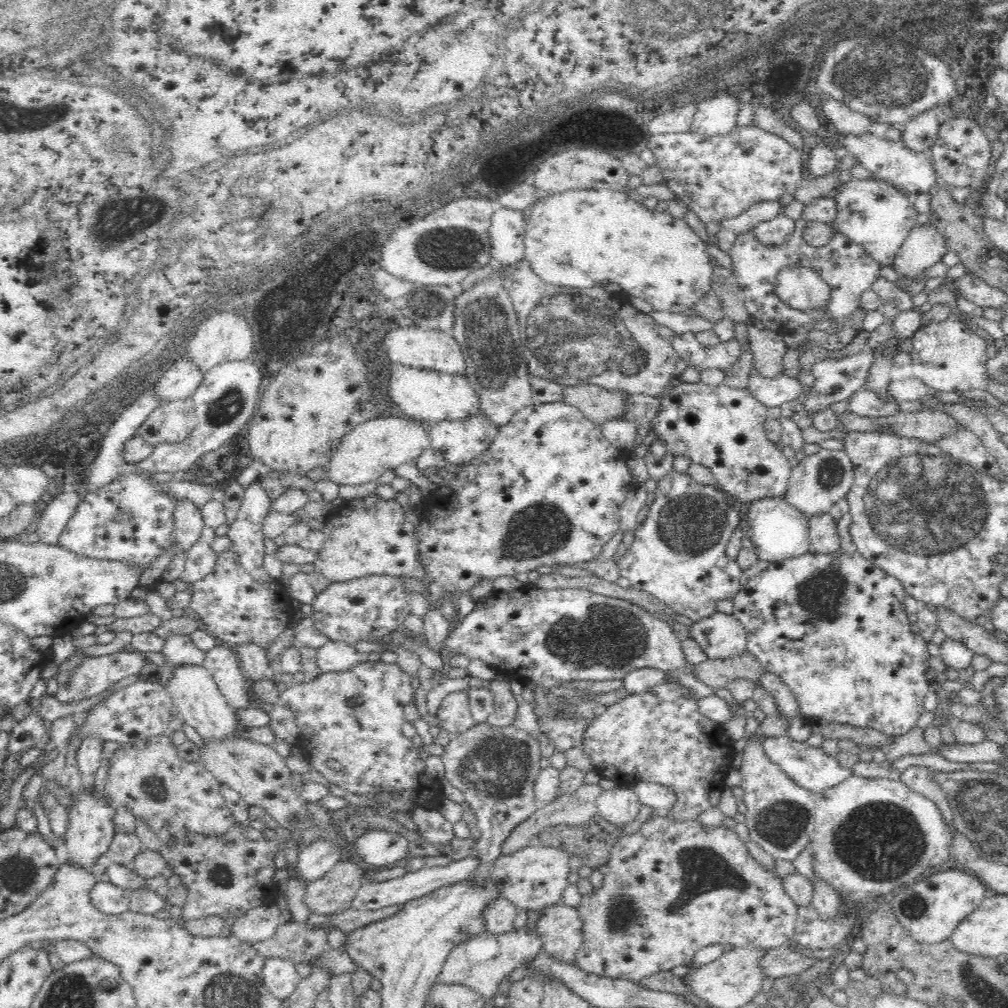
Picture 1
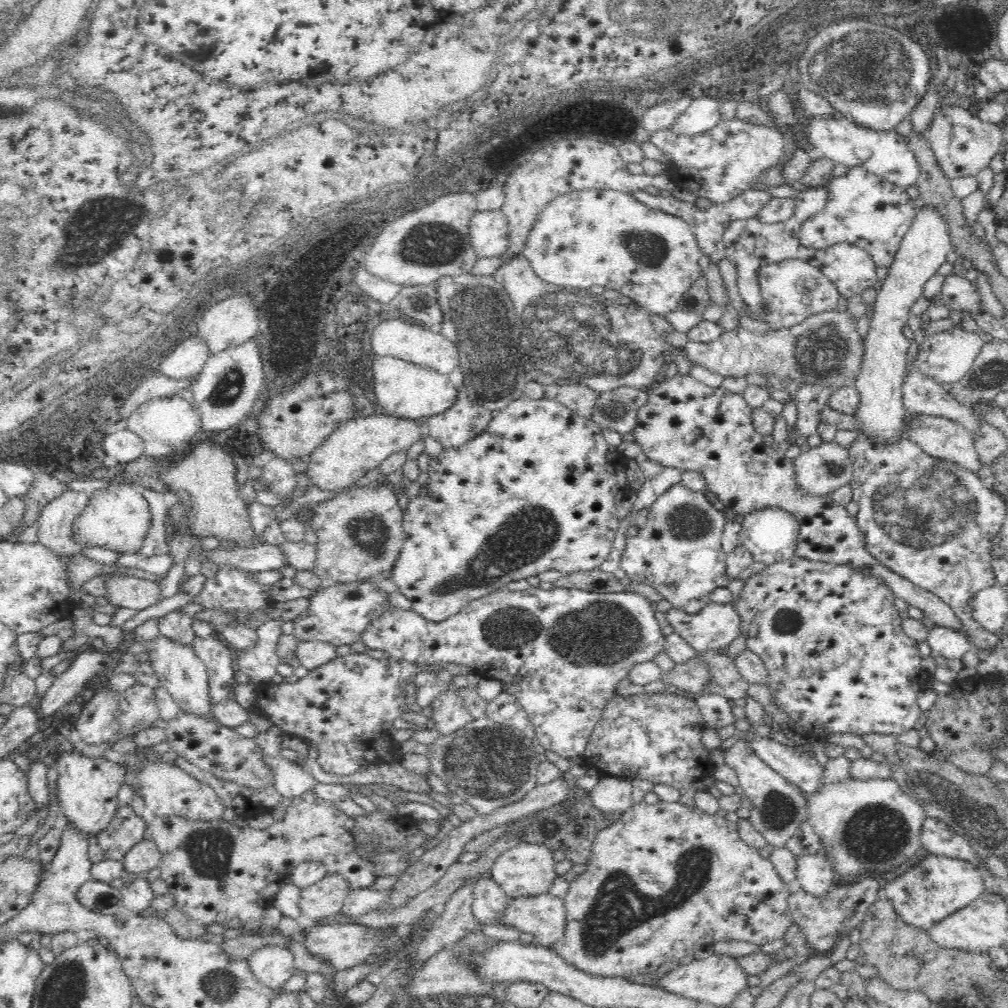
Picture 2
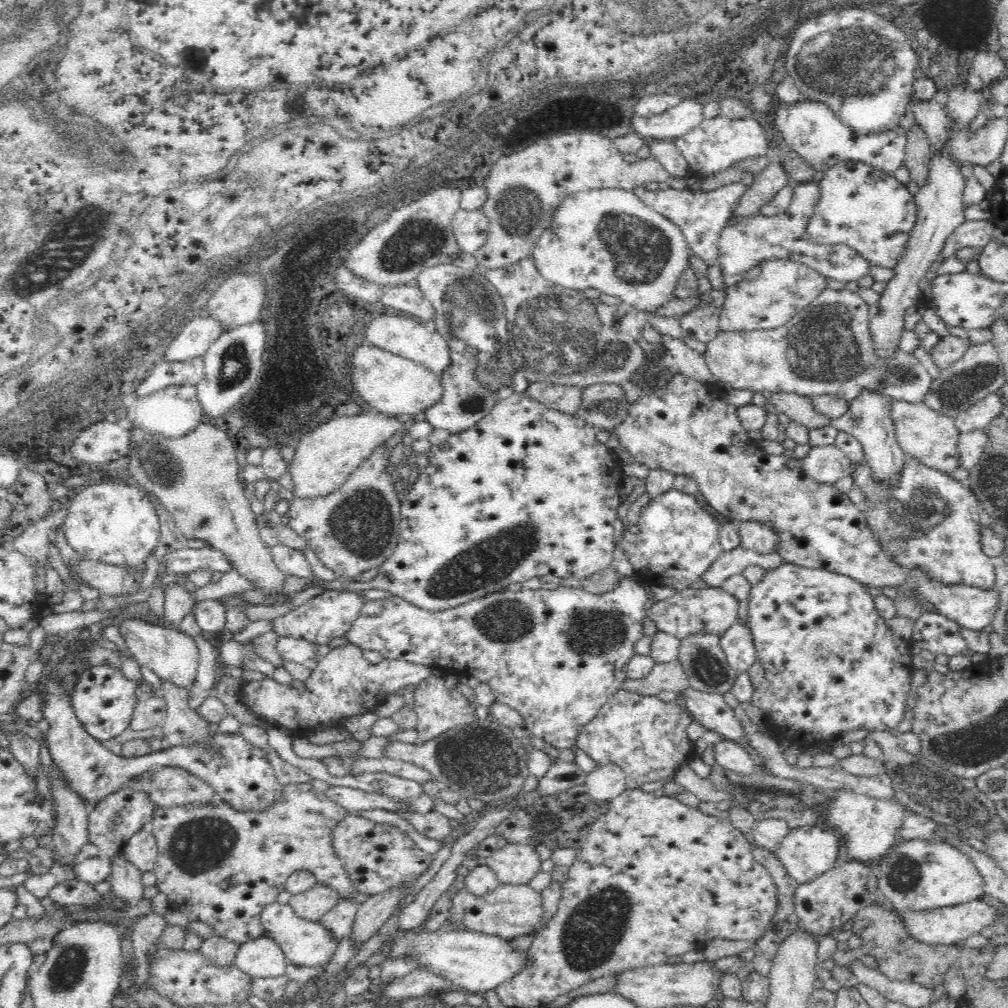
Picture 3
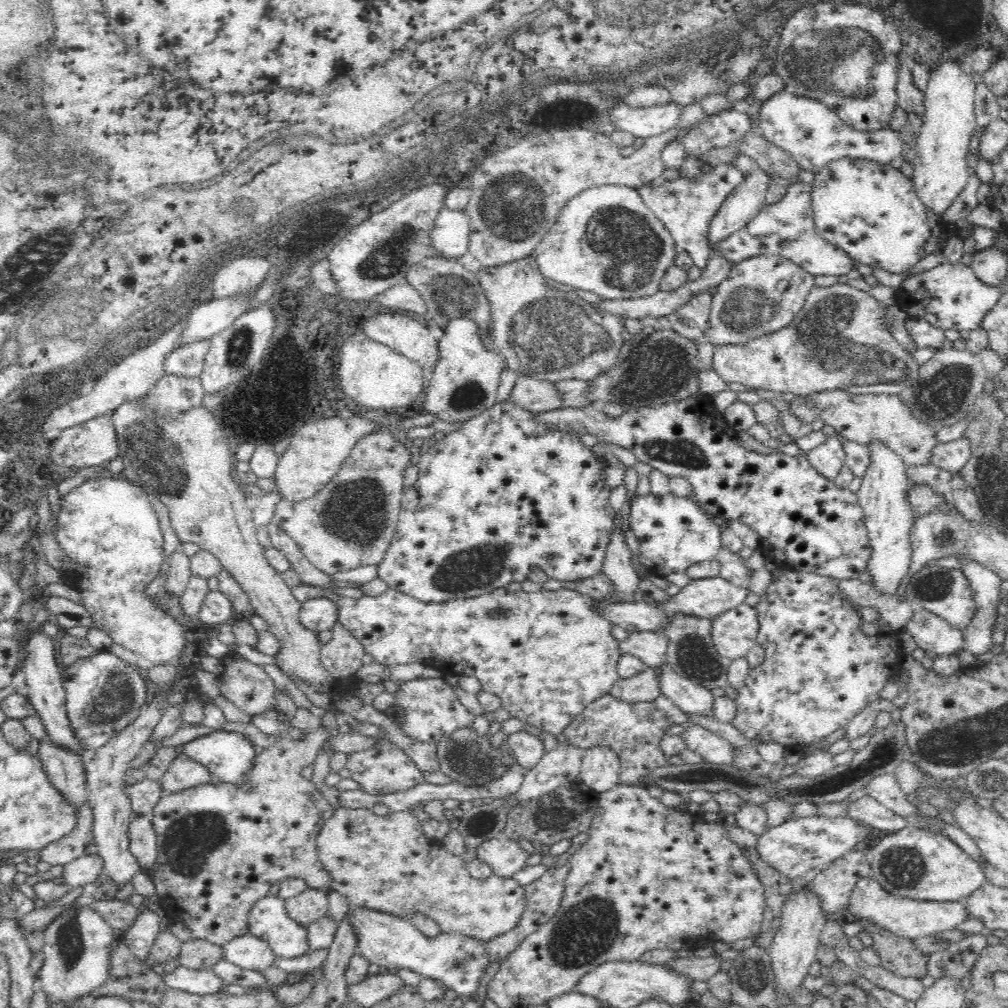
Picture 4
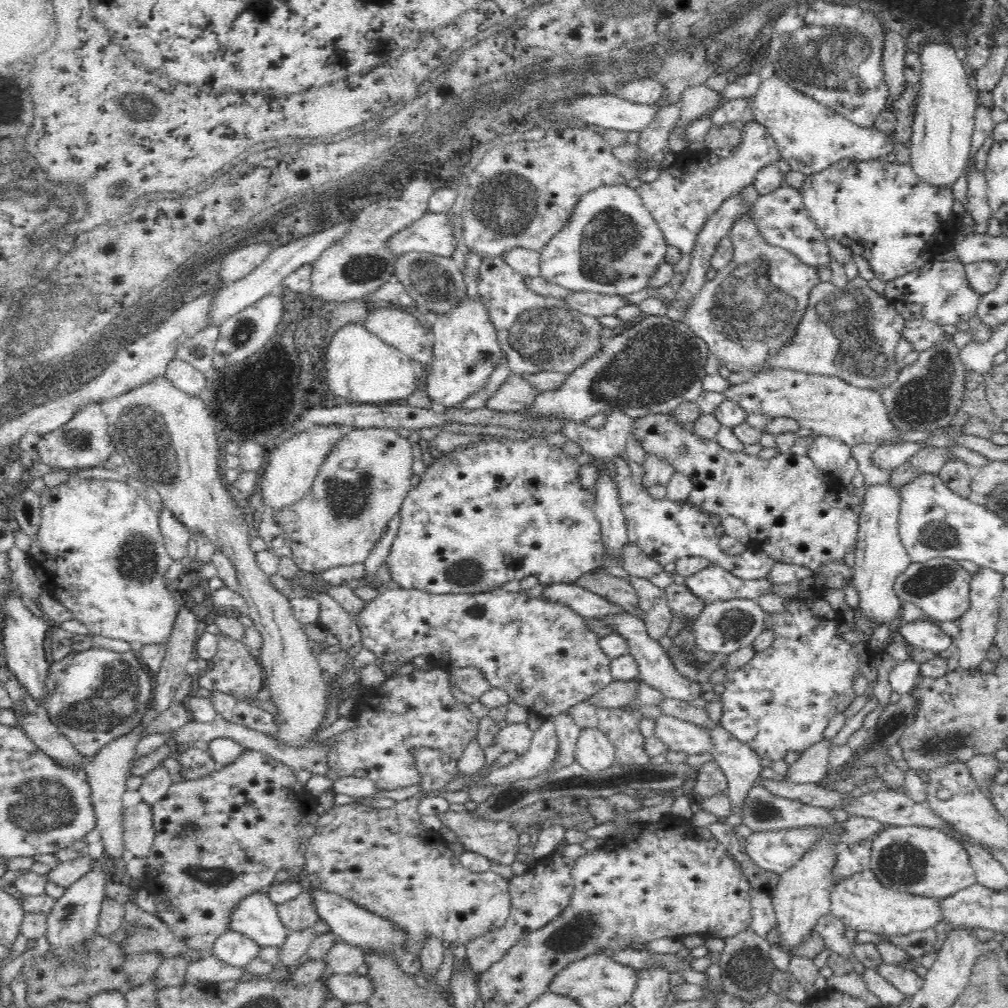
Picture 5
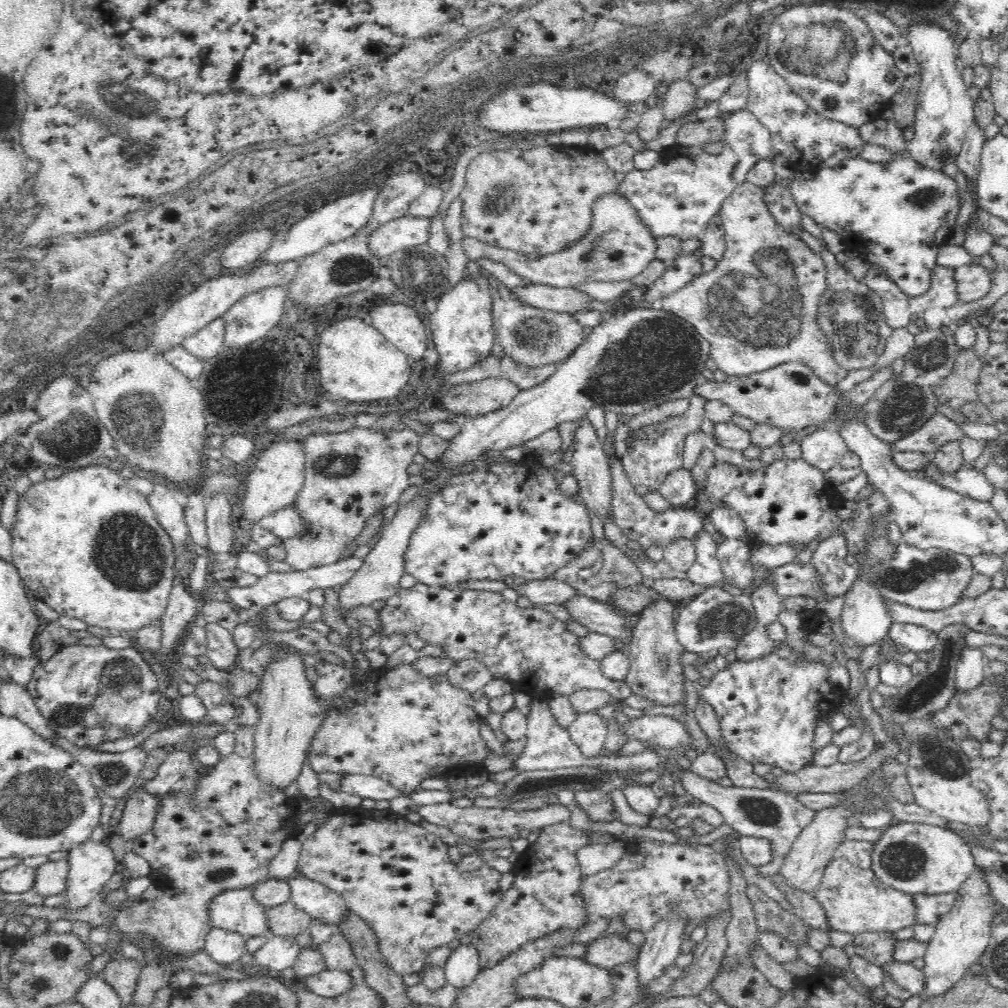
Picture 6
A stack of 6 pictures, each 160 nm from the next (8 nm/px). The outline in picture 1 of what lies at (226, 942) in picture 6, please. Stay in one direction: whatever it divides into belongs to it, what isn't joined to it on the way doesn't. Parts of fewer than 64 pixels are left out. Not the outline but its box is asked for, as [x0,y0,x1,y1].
[262,959,301,1000]

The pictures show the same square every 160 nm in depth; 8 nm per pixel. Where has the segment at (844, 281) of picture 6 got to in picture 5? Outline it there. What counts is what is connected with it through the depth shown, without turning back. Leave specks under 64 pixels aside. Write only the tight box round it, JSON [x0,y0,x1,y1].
[758,280,906,388]

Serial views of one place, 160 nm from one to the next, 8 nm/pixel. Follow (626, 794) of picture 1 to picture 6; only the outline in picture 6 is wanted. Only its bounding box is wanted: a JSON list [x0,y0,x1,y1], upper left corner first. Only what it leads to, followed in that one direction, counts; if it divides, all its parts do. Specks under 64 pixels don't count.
[568,712,609,759]

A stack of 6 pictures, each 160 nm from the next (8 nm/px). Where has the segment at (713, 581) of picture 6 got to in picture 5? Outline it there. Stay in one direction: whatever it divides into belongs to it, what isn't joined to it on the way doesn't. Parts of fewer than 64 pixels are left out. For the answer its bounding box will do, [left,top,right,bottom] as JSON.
[685,564,774,604]

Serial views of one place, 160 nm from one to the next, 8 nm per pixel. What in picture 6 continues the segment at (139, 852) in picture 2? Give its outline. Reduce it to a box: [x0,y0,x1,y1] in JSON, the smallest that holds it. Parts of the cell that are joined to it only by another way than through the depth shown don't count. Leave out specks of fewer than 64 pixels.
[118,791,160,842]

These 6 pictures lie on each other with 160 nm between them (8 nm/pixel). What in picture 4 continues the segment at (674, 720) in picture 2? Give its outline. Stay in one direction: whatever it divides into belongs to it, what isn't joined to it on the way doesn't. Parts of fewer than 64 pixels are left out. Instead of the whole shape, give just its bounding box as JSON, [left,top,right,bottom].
[563,695,674,785]

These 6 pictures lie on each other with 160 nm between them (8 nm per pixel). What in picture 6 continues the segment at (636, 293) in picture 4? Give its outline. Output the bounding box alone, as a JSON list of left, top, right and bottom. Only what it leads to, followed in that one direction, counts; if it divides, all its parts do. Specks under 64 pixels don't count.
[463,192,658,288]

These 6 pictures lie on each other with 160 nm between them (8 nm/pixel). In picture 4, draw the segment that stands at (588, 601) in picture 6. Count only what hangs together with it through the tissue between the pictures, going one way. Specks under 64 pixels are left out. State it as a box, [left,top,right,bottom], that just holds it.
[657,663,715,719]

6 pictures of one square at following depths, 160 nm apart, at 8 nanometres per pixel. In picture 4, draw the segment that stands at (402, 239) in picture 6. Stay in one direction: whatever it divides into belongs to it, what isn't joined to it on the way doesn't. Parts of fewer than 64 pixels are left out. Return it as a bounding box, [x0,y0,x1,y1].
[430,208,470,260]

